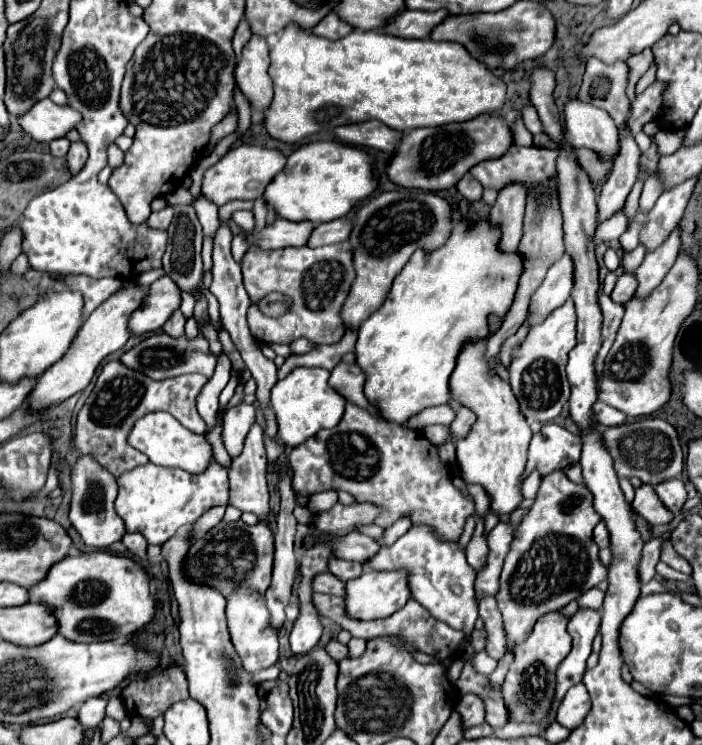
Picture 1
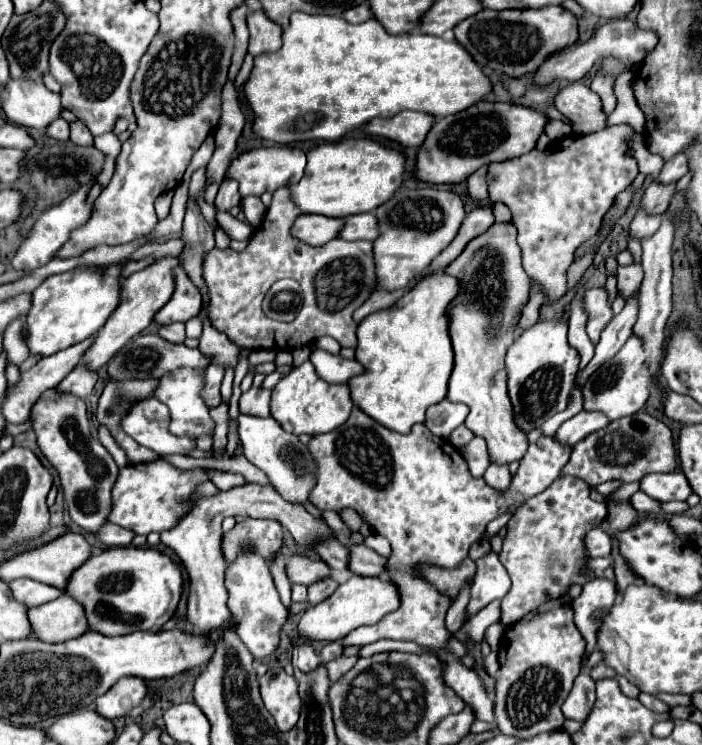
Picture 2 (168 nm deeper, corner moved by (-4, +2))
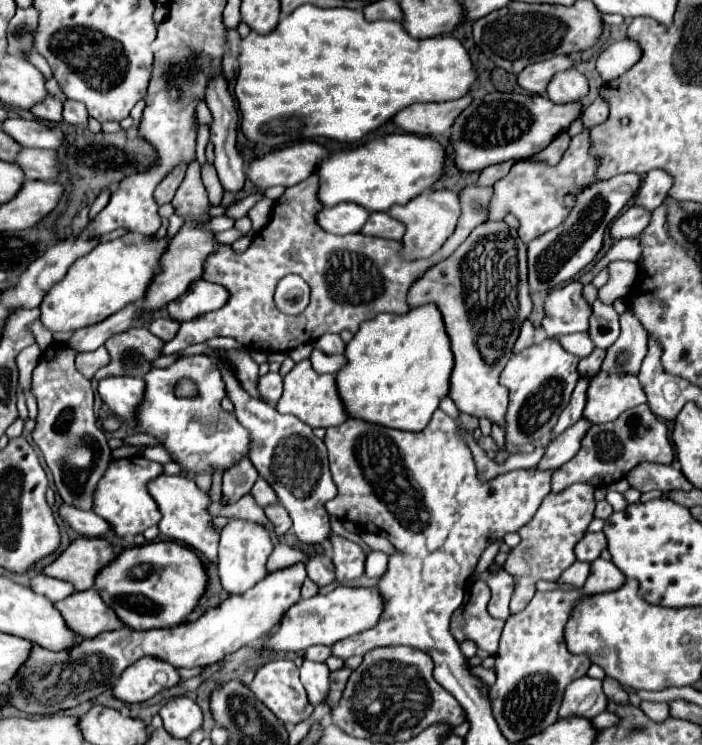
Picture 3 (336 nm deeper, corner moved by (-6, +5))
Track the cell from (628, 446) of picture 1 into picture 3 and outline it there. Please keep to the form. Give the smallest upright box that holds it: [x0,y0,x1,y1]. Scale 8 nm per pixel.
[552,403,674,493]

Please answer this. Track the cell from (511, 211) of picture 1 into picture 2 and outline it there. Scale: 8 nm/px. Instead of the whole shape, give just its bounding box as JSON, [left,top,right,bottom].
[446,220,530,466]

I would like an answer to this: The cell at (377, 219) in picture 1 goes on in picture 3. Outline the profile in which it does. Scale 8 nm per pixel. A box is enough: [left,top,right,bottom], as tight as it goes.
[388,189,460,259]

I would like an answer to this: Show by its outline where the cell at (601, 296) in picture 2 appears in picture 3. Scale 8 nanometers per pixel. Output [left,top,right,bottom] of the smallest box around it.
[542,281,592,339]

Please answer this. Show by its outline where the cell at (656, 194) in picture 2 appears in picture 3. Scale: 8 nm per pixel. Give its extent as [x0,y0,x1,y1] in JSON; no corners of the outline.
[610,207,650,241]

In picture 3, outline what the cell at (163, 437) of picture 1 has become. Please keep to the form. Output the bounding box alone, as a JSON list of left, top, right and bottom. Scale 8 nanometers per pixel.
[98,377,144,423]

